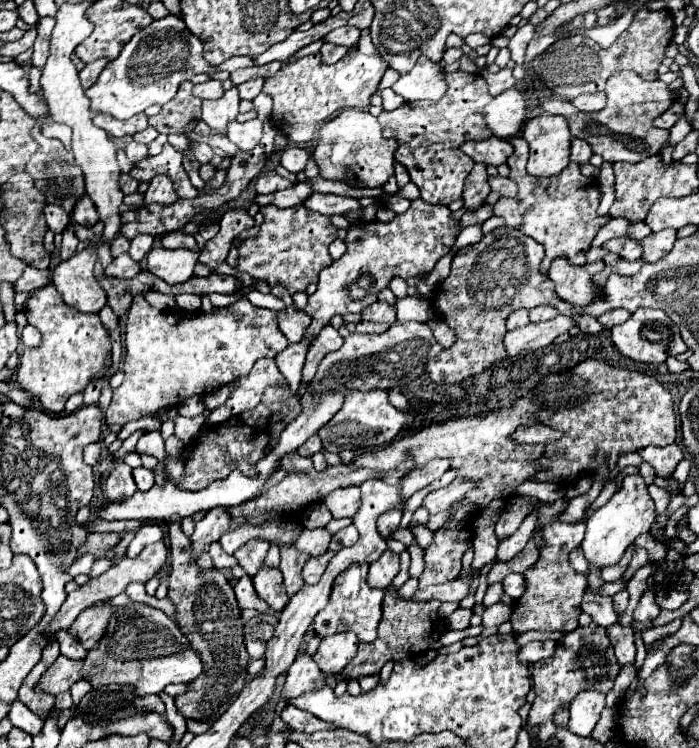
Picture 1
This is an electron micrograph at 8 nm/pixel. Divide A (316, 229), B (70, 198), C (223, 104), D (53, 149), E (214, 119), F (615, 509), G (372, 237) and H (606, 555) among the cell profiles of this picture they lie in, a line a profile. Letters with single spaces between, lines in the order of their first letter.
A
B D
C E
F H
G

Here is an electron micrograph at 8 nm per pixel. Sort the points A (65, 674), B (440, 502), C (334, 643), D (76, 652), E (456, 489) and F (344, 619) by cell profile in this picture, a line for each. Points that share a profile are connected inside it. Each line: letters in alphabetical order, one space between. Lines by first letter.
A
B E
C
D
F

